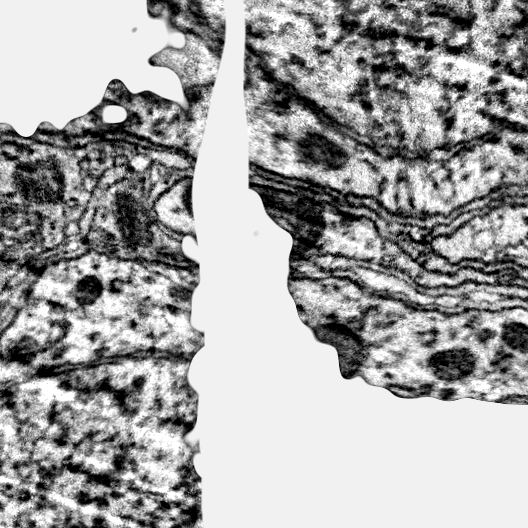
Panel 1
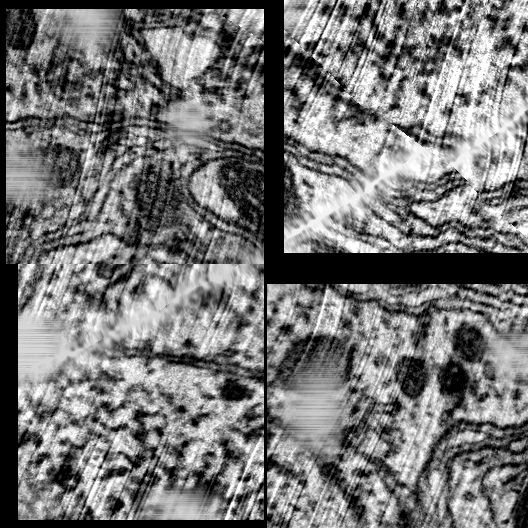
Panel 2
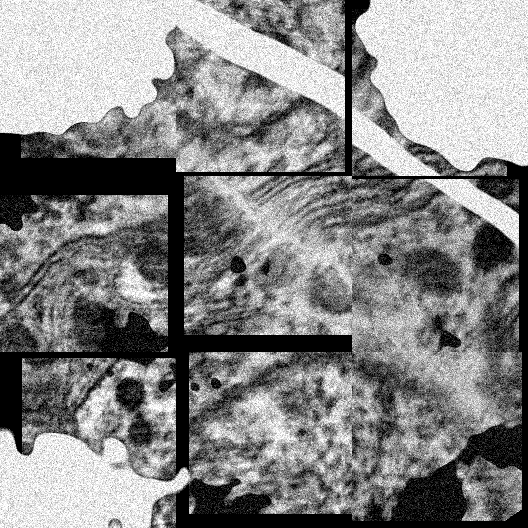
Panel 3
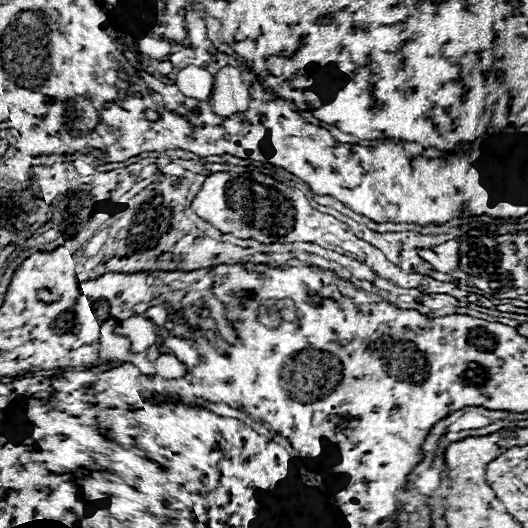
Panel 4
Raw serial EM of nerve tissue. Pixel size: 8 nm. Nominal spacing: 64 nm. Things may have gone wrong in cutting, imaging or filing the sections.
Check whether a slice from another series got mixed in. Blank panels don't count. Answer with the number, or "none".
none

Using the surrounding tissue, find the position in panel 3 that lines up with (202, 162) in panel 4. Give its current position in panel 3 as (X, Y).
(103, 243)

